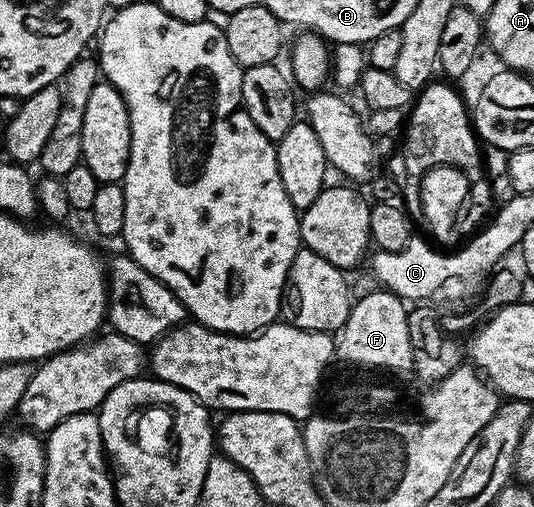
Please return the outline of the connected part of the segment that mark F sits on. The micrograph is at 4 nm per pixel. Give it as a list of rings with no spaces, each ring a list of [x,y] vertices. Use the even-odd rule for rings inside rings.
[[[376,288],[364,298],[355,298],[343,329],[337,334],[335,353],[338,361],[352,362],[355,366],[376,366],[379,370],[410,371],[413,367],[413,348],[409,344],[407,312],[408,307],[405,305],[404,299],[398,298],[390,290]]]

